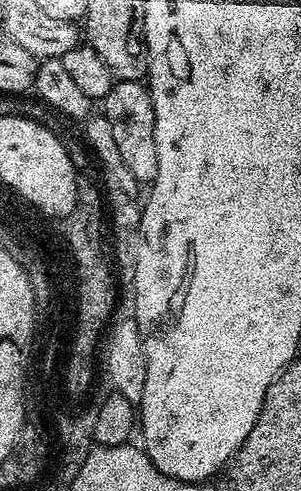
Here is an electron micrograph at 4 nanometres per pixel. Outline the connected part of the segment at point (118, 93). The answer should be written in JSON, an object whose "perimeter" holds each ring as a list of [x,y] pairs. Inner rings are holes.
{"perimeter":[[[120,82],[112,85],[108,94],[101,99],[102,117],[109,120],[109,128],[113,128],[113,140],[117,140],[117,149],[121,152],[121,160],[125,160],[125,168],[135,177],[136,183],[150,184],[157,176],[157,140],[155,139],[155,109],[151,99],[151,91],[143,82]]]}

